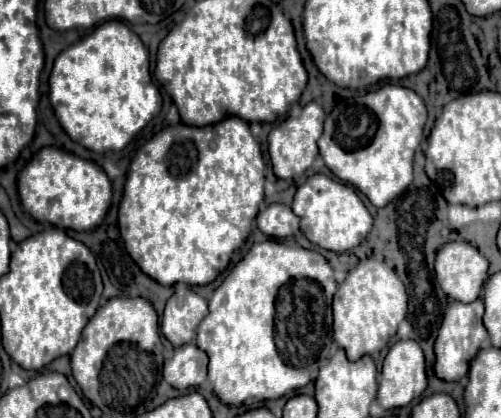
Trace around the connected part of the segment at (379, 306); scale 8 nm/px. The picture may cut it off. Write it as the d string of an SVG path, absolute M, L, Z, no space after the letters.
M364 259L358 263L356 269L348 273L344 283L338 285L338 291L332 301L332 315L334 315L334 341L346 351L350 361L358 361L364 355L372 355L384 349L400 321L406 317L408 295L398 279L396 271L388 267L384 261Z

